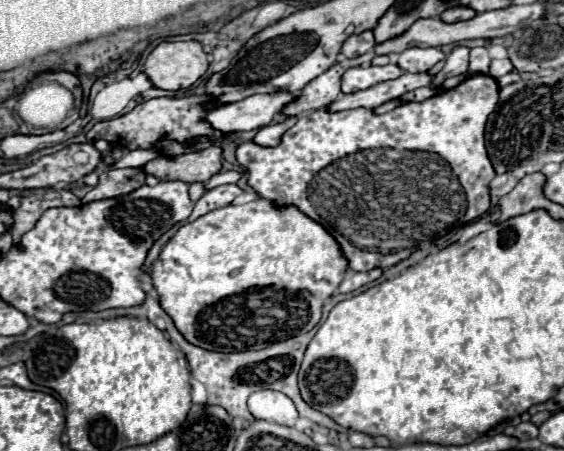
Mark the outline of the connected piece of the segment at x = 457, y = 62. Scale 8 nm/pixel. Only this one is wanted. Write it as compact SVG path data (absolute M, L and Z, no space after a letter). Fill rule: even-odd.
M456 45L452 49L452 53L446 57L446 63L442 67L442 71L434 77L434 85L432 89L436 89L446 77L458 77L458 75L466 75L468 73L468 53L470 49L464 45Z

